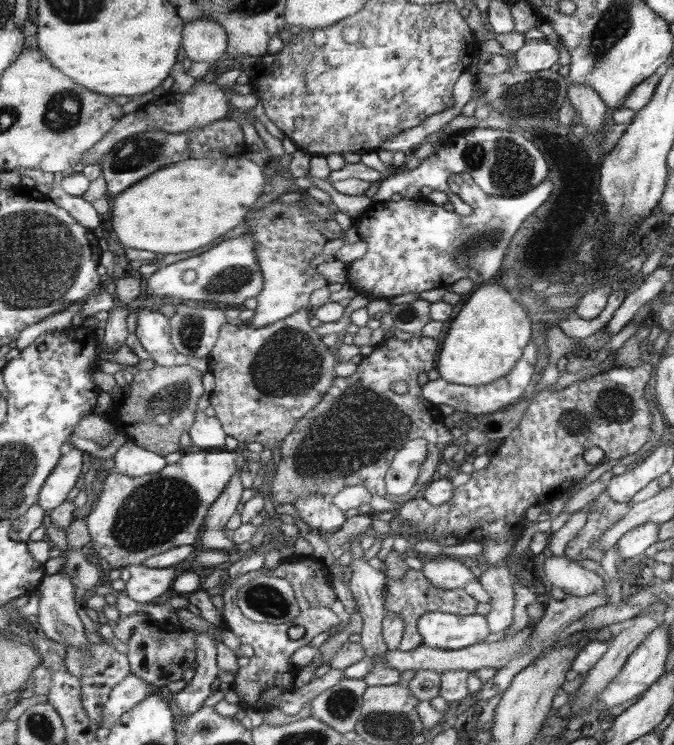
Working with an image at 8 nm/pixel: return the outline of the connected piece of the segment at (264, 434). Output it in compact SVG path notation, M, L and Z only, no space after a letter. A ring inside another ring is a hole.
M300 310L300 312L292 313L290 317L283 318L282 321L274 322L274 324L270 326L256 327L243 322L241 324L224 323L220 327L214 347L212 347L208 358L206 358L210 368L209 372L215 376L215 388L209 396L210 406L214 408L214 417L221 423L225 434L238 439L241 446L249 442L260 442L260 444L264 446L264 449L269 449L273 453L273 450L275 450L277 446L282 446L287 435L295 429L296 424L306 417L308 412L311 412L313 406L323 400L325 394L327 394L328 390L335 384L334 366L336 366L336 358L334 358L334 354L322 344L319 332L314 332L314 328L310 326L308 313L309 311L307 310Z

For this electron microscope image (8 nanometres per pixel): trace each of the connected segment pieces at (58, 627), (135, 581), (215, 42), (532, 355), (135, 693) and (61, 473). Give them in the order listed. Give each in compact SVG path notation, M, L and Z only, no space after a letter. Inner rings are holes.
M52 574L45 577L42 585L38 588L40 591L38 626L50 640L54 640L66 646L76 646L78 650L90 648L90 641L86 637L84 624L78 614L81 608L74 599L74 584L67 574Z
M130 565L132 577L126 582L126 594L138 604L152 604L154 598L170 590L177 577L174 568L145 568Z
M202 18L184 26L182 54L192 62L207 62L215 67L227 51L227 45L227 31L212 18Z
M532 338L532 342L528 342L527 348L523 350L523 356L520 357L519 364L516 364L516 368L508 376L502 377L500 380L490 384L477 387L450 384L444 378L439 377L436 380L429 380L423 385L423 397L437 405L448 404L448 406L452 406L458 412L467 412L470 417L500 411L504 406L512 404L514 400L518 400L524 394L524 390L528 388L528 384L532 380L532 374L535 372L534 364L536 364L537 358L538 352Z
M130 674L125 680L112 689L102 713L100 726L111 729L121 717L136 707L136 704L154 694L158 688L142 677Z
M78 448L68 449L65 456L46 480L39 494L39 506L52 511L66 501L68 493L76 486L84 466L84 452Z

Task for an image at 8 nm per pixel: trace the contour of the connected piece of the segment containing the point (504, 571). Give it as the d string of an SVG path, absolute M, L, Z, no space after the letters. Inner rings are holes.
M508 564L489 566L478 578L490 594L490 604L493 605L485 616L490 628L490 634L502 632L512 624L514 616L514 582L510 579Z

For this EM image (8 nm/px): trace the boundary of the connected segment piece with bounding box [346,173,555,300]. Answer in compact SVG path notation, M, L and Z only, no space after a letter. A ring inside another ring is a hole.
M460 173L450 178L450 187L471 206L470 215L448 211L422 197L402 197L397 202L391 199L372 201L368 208L356 215L352 226L356 227L361 240L368 244L364 256L346 267L348 284L356 288L357 294L391 300L408 292L448 288L461 278L488 282L500 270L514 232L530 214L545 204L555 184L547 178L518 197L492 196L479 187L468 173ZM460 250L470 260L468 269L462 269L452 261Z

